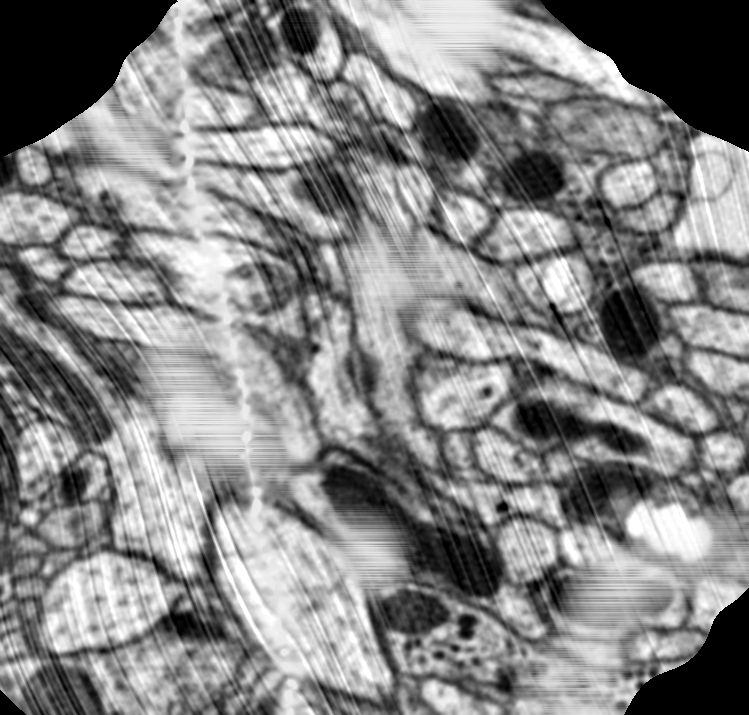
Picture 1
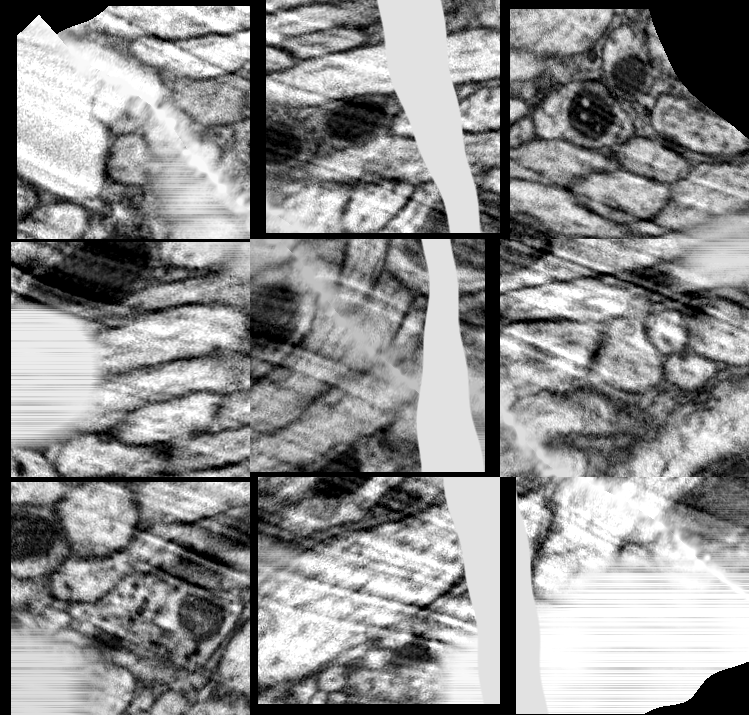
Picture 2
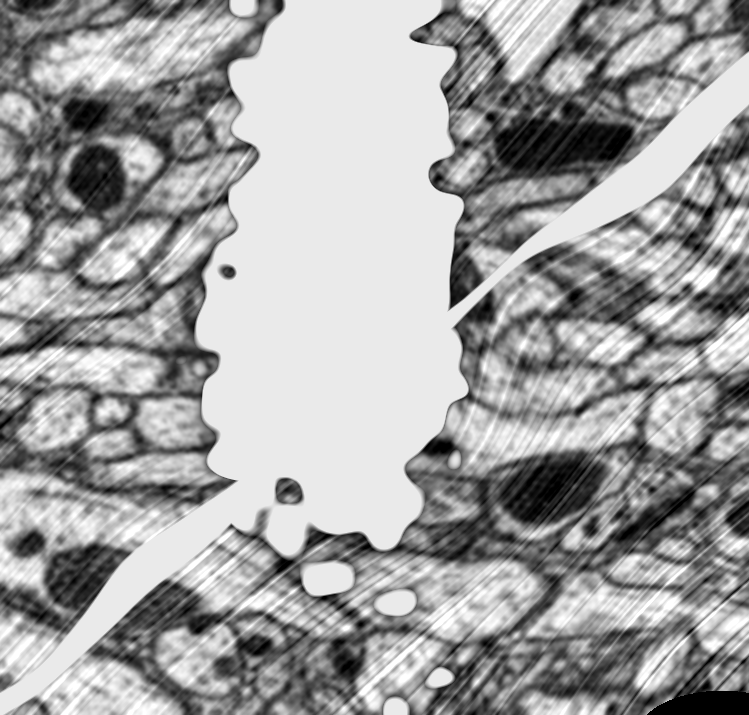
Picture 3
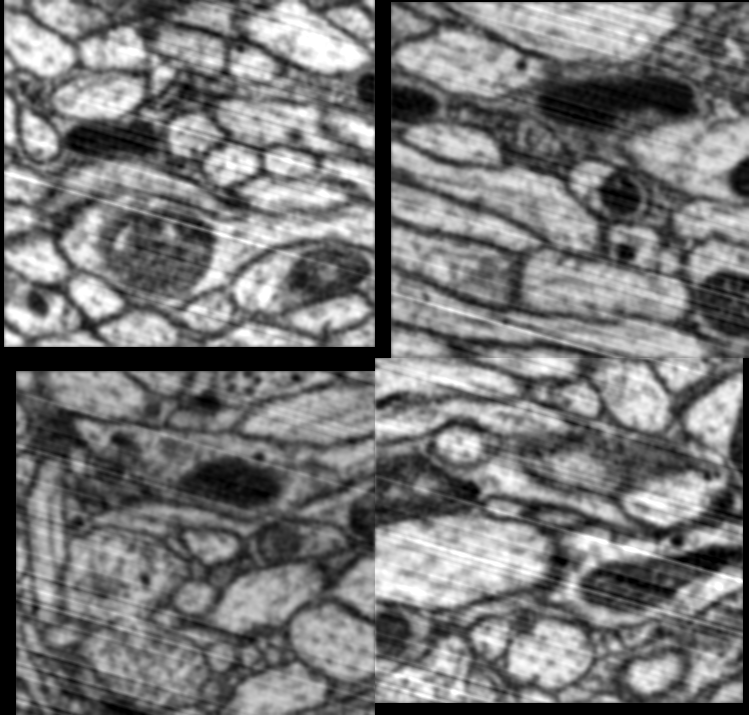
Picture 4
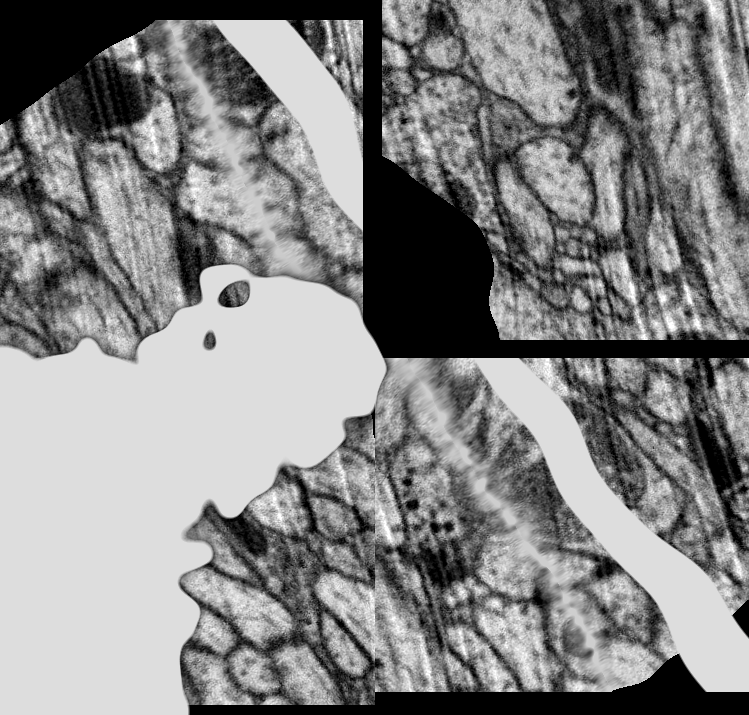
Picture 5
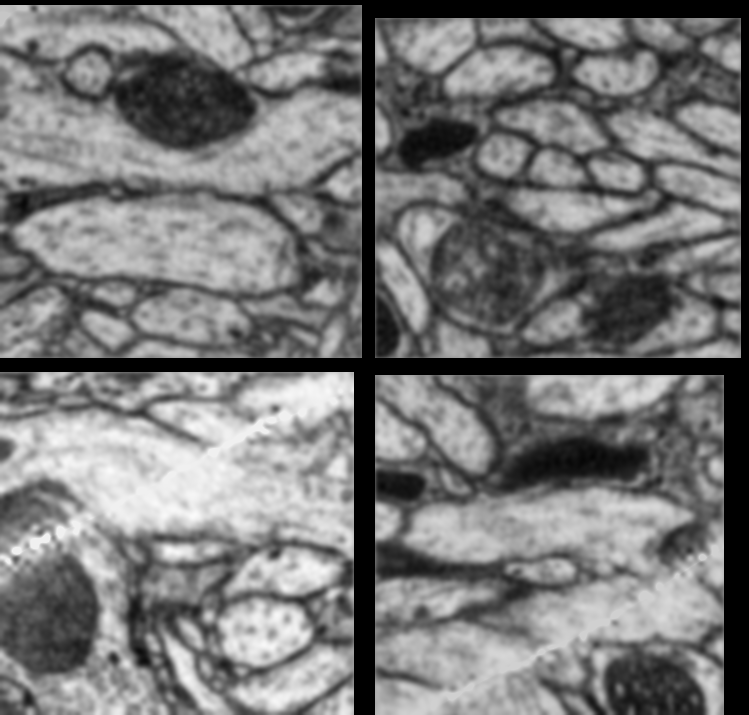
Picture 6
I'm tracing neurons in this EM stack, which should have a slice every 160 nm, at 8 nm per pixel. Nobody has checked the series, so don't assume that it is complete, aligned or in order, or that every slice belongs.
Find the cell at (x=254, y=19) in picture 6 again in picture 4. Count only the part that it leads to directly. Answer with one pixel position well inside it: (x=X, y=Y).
(x=681, y=371)

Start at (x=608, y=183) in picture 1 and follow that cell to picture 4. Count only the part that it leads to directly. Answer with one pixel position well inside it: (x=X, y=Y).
(x=245, y=64)

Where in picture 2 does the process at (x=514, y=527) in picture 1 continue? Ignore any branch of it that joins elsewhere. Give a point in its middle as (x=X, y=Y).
(x=98, y=519)

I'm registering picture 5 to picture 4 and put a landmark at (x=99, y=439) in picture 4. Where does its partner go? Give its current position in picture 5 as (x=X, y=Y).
(x=447, y=634)

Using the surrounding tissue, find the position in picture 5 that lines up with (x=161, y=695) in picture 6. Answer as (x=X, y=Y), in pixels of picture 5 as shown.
(x=573, y=307)

